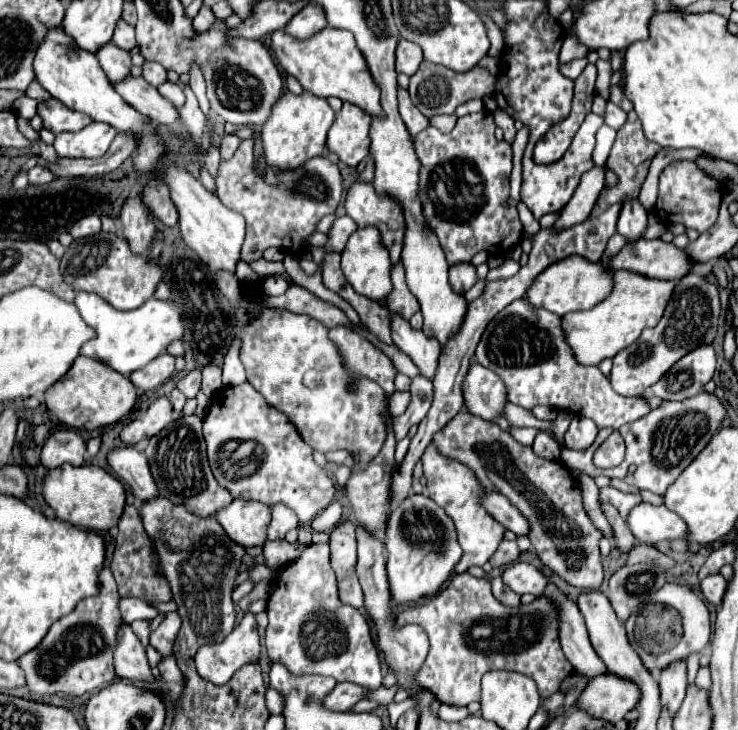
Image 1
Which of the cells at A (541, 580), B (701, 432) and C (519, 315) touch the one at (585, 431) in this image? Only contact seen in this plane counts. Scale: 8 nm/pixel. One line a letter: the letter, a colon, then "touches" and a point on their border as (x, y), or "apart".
A: apart
B: touches (584, 448)
C: touches (588, 418)

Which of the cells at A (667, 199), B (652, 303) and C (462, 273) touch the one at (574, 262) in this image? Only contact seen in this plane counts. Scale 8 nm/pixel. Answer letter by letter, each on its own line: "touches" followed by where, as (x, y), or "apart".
A: apart
B: touches (597, 303)
C: apart

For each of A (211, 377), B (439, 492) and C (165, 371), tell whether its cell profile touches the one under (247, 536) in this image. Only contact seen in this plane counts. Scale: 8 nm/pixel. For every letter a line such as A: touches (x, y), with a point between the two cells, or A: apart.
A: apart
B: apart
C: apart

